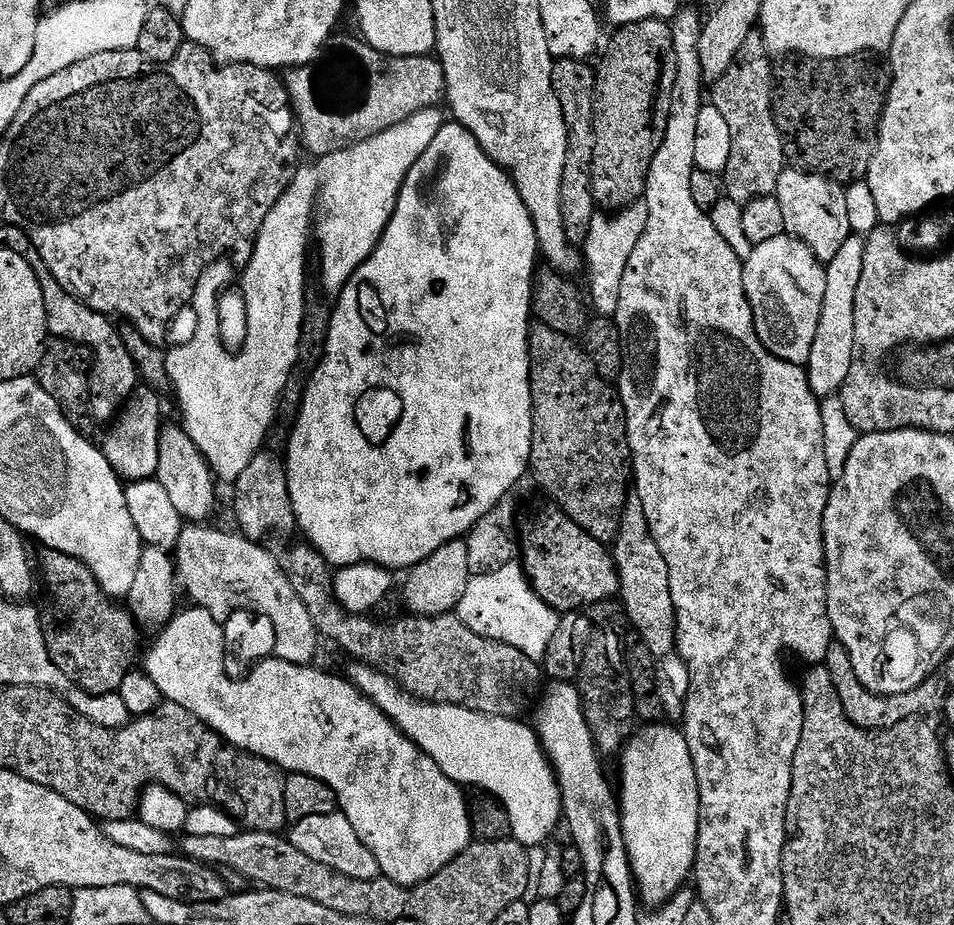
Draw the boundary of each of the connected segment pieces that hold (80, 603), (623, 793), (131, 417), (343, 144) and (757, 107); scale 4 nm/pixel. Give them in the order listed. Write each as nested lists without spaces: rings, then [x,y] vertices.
[[[44,548],[38,556],[38,576],[48,587],[58,611],[64,615],[61,628],[49,627],[46,632],[48,652],[52,660],[70,678],[76,687],[91,696],[105,696],[111,692],[119,693],[122,678],[133,667],[128,657],[128,635],[137,631],[137,624],[127,607],[110,603],[110,598],[100,589],[100,583],[91,570],[78,558],[70,554],[55,552]]]
[[[652,722],[645,732],[637,731],[624,745],[624,785],[618,788],[618,807],[622,813],[620,828],[624,831],[624,845],[628,865],[632,867],[632,879],[638,896],[648,906],[667,903],[677,891],[685,887],[696,866],[696,843],[700,825],[700,799],[698,778],[694,774],[694,762],[690,758],[690,746],[679,727],[671,728],[665,722]]]
[[[137,386],[132,391],[131,398],[124,403],[124,407],[115,417],[114,423],[107,429],[109,432],[104,436],[102,451],[106,462],[110,462],[110,466],[121,481],[135,482],[137,480],[151,480],[155,477],[157,442],[162,427],[160,396],[161,393],[155,388]]]
[[[333,35],[313,64],[291,69],[286,76],[299,143],[303,151],[313,152],[316,158],[341,152],[406,122],[422,110],[437,107],[448,87],[435,55],[387,56],[359,35],[340,35]]]
[[[759,31],[746,38],[738,58],[710,88],[710,102],[730,125],[730,162],[722,173],[724,195],[741,206],[763,196],[771,196],[786,167],[786,141],[769,116],[769,59],[764,37]]]

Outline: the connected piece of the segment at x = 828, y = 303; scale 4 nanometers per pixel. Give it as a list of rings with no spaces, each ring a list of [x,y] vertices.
[[[853,234],[849,236],[846,242],[842,242],[842,250],[838,250],[838,254],[834,254],[832,260],[827,261],[826,264],[826,296],[822,298],[822,314],[820,315],[820,321],[818,322],[818,332],[814,334],[814,346],[810,346],[810,356],[806,365],[806,371],[808,373],[808,381],[810,386],[814,390],[814,394],[818,397],[834,396],[839,393],[840,388],[846,382],[846,374],[850,372],[850,366],[852,365],[852,354],[854,352],[854,297],[858,294],[858,281],[862,278],[862,260],[864,258],[864,240],[861,237]]]

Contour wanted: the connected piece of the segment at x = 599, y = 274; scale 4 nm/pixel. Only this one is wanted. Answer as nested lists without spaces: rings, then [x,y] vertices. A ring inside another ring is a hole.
[[[640,202],[619,209],[612,215],[598,212],[591,220],[590,234],[587,235],[584,243],[584,262],[586,272],[588,268],[590,274],[588,278],[590,282],[588,300],[595,311],[596,308],[600,311],[597,313],[601,317],[615,317],[618,310],[618,298],[620,297],[620,283],[626,270],[626,262],[644,233],[646,220],[646,209]],[[608,216],[613,216],[612,220]]]

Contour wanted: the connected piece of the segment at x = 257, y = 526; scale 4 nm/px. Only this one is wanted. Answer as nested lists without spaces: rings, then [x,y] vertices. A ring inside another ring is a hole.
[[[261,452],[253,457],[250,464],[242,470],[235,483],[232,485],[232,491],[234,491],[232,510],[239,526],[237,526],[237,529],[241,535],[256,543],[265,541],[265,537],[272,532],[294,532],[296,528],[293,504],[290,502],[289,496],[287,469],[281,461],[279,463],[266,454],[266,452]]]

